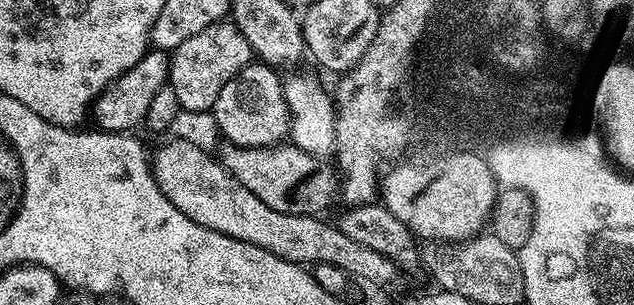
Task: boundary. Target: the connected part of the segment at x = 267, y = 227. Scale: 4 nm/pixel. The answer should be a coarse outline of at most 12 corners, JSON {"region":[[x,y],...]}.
{"region":[[178,138],[151,169],[197,225],[371,287],[393,260],[334,222],[277,213],[206,150]]}

